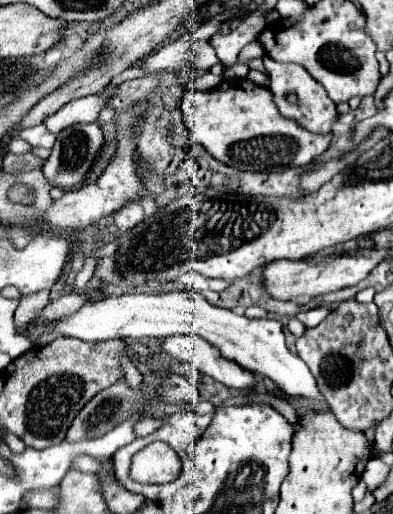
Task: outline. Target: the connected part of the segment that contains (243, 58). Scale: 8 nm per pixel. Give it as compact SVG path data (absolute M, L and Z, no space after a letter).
M253 41L242 48L237 61L240 64L247 64L247 61L254 58L261 58L264 54L262 46L258 42Z

